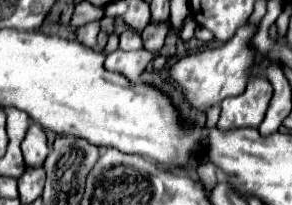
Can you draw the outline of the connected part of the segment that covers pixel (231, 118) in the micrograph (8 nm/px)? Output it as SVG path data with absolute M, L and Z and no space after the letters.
M265 75L251 77L245 91L239 97L227 97L221 103L221 117L217 121L219 129L237 127L257 127L271 101L271 83Z

